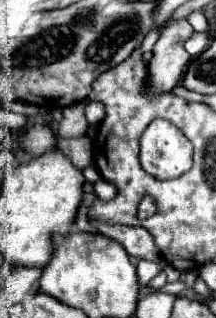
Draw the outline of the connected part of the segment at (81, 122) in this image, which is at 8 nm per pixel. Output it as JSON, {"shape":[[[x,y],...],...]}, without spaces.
{"shape":[[[84,103],[70,105],[62,111],[62,121],[58,125],[60,137],[82,137],[88,129],[86,115],[84,115]]]}

